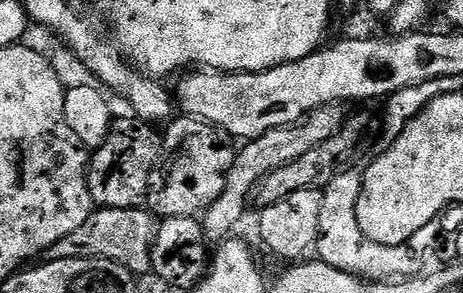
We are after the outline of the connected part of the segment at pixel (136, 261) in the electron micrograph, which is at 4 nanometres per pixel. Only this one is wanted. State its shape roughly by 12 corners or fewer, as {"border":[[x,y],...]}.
{"border":[[96,208],[50,260],[100,257],[151,272],[146,208]]}

